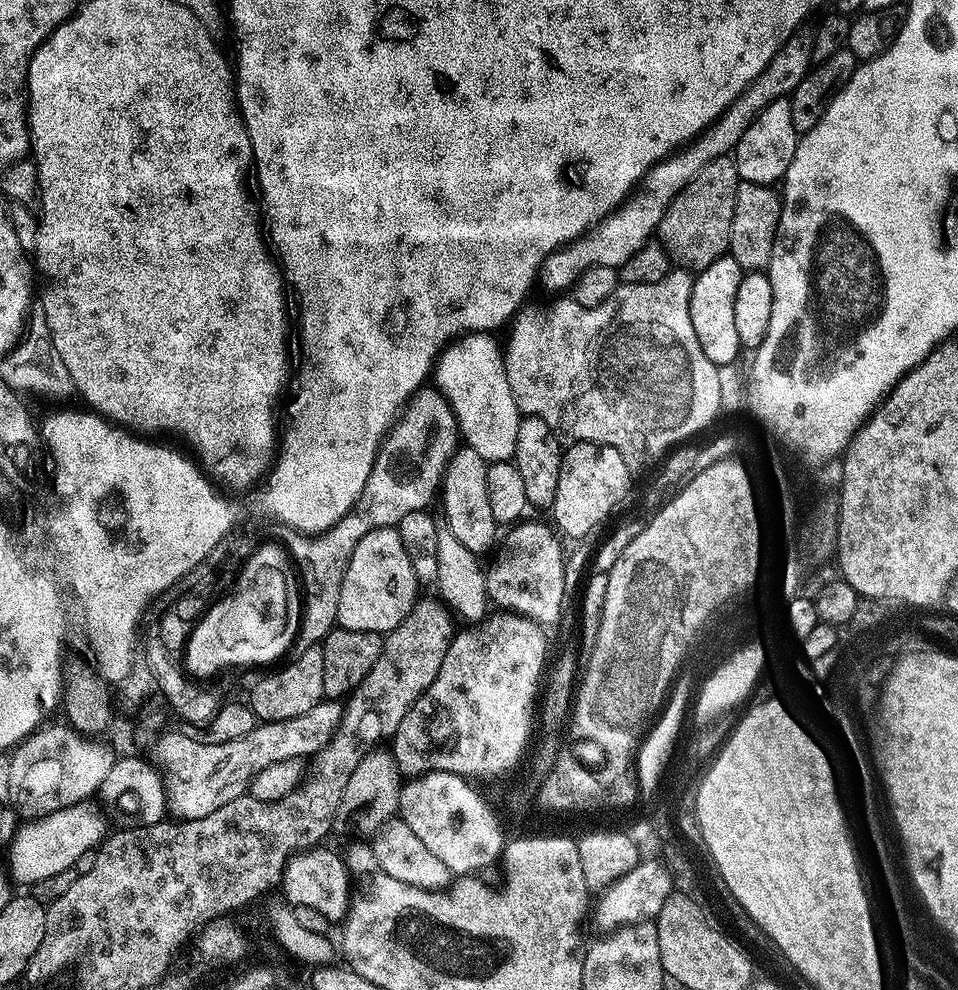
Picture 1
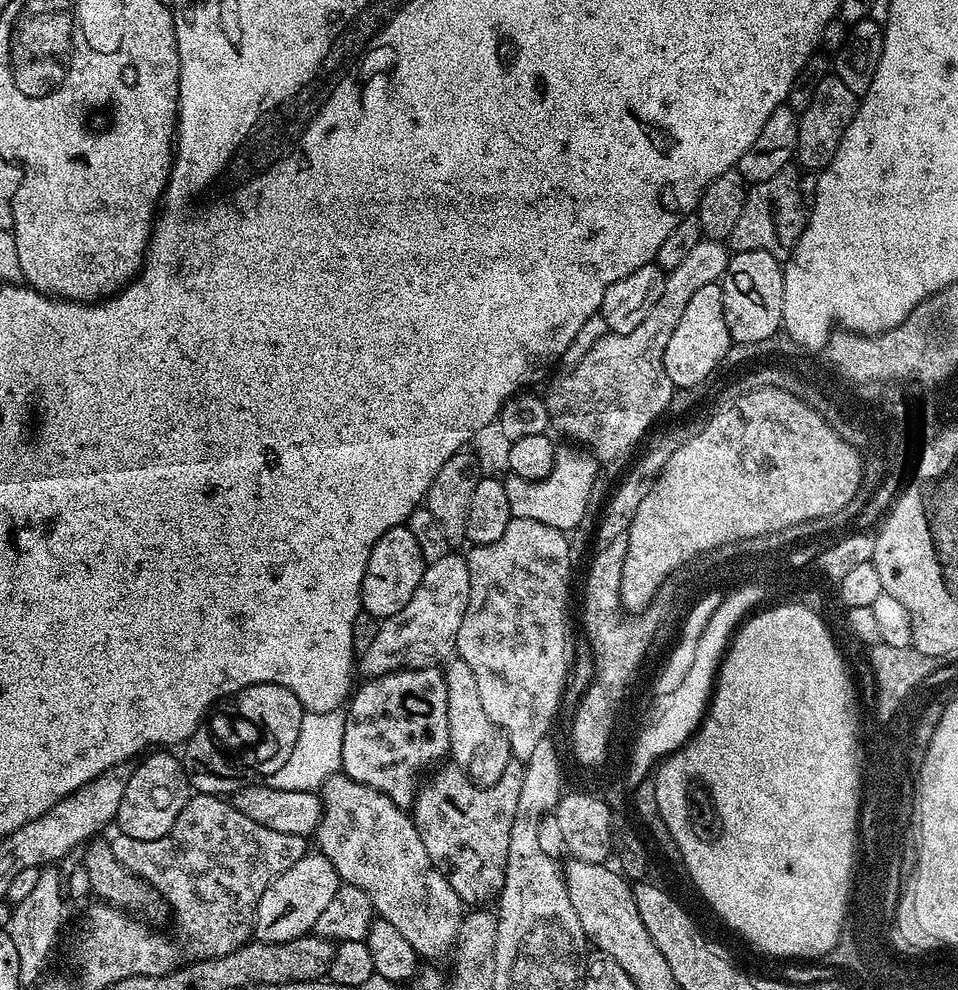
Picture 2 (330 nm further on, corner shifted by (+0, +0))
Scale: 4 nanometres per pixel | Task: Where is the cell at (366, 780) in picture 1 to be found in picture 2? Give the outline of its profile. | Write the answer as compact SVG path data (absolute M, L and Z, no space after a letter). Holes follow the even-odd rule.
M305 854L301 860L294 862L290 870L278 874L270 886L262 894L262 898L256 907L256 919L254 921L254 936L261 944L289 944L294 938L309 935L315 929L322 910L334 899L334 894L340 890L342 881L340 875L334 870L332 863L326 857L319 854Z

